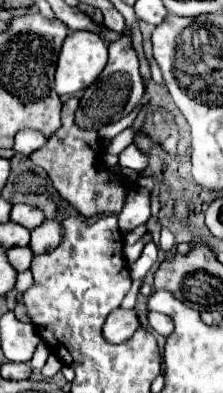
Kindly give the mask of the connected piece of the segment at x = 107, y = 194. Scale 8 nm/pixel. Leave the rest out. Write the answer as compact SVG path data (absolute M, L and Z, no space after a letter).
M71 97L63 103L63 123L73 121L73 135L65 129L65 125L39 149L29 155L31 161L47 171L53 181L53 187L59 195L69 201L81 215L93 217L97 213L121 213L125 205L125 195L129 191L129 179L123 175L115 175L107 165L101 163L99 157L105 153L105 143L99 139L95 129L79 129L75 125L75 111L79 107L79 99Z

